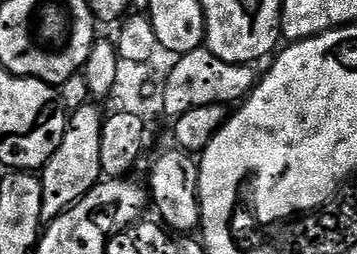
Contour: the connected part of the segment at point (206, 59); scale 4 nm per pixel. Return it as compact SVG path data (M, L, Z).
M205 46L178 57L175 63L167 76L161 96L163 110L173 120L201 106L238 103L250 95L257 82L257 72L252 65L224 62Z

